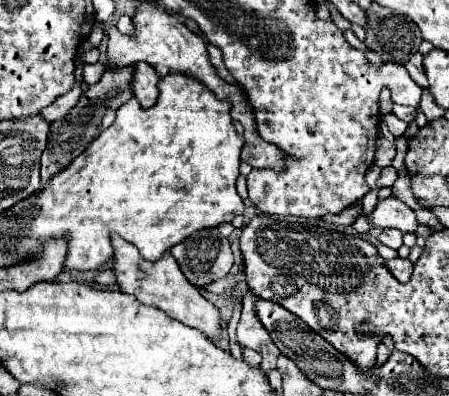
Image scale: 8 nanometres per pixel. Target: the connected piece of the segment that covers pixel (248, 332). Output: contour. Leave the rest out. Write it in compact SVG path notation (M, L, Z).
M252 293L244 295L242 317L236 327L236 337L242 347L254 349L262 355L264 371L276 367L276 359L280 353L278 353L278 347L270 341L270 335L266 333L266 329L262 329L262 323L258 321L258 317L254 317L254 295Z

